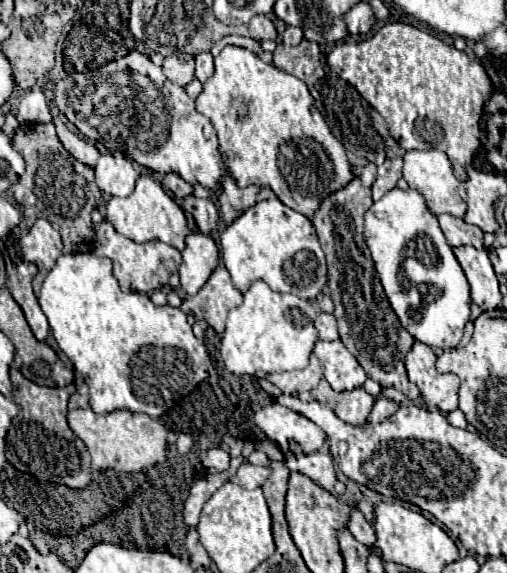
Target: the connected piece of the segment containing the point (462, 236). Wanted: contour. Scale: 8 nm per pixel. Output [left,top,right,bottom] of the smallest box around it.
[438,215,484,249]

